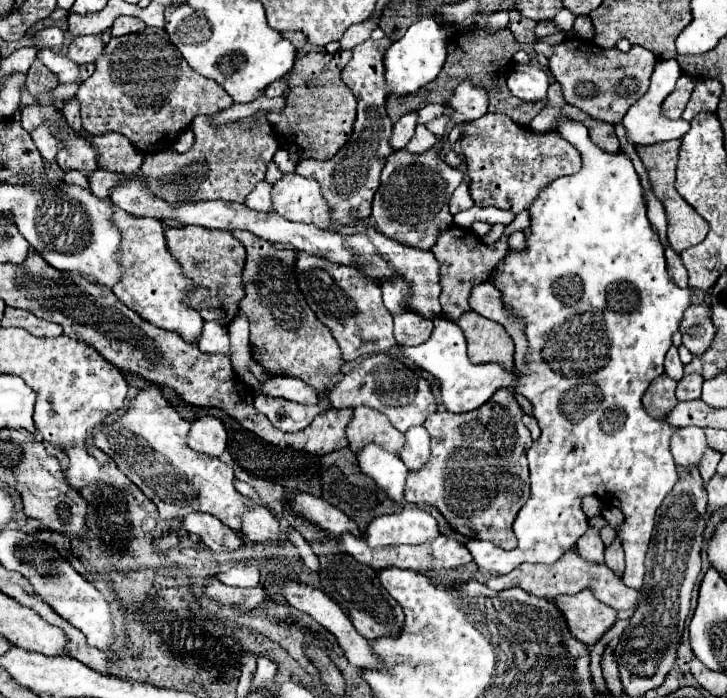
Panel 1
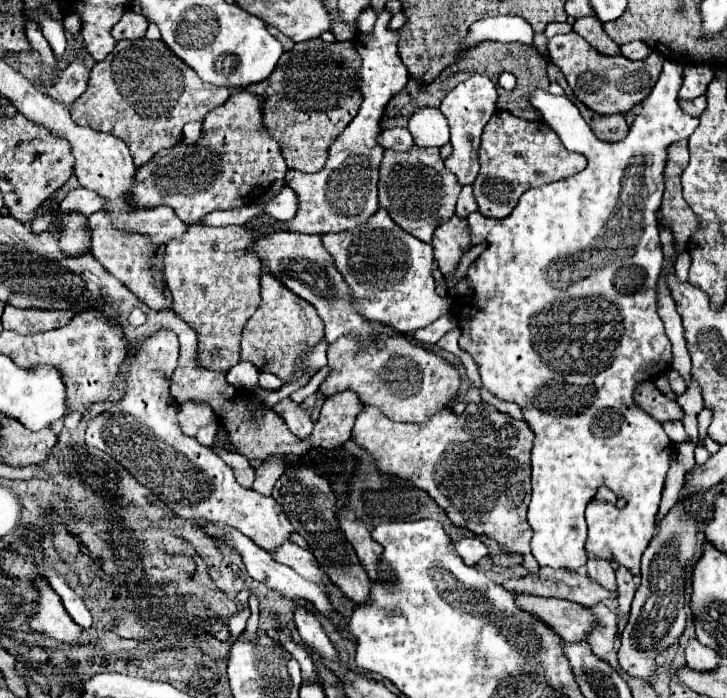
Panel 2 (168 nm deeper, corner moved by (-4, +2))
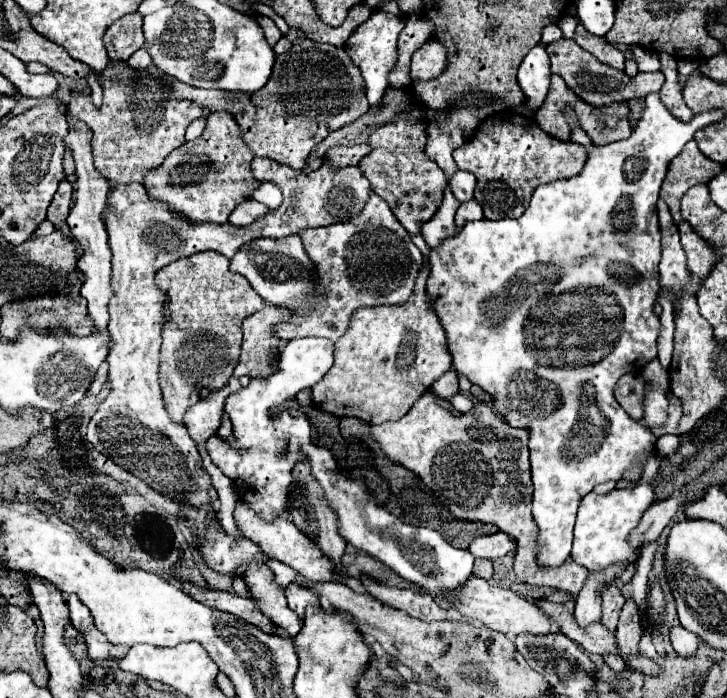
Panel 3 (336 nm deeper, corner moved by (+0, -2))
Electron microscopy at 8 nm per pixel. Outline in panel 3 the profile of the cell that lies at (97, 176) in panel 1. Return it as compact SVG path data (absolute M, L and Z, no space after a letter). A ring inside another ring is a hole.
M214 112L208 116L206 120L206 128L204 132L194 140L194 142L186 142L184 146L180 146L178 150L174 150L158 168L152 168L146 176L144 176L144 186L150 198L160 200L164 204L168 204L174 212L182 214L188 222L192 224L224 224L228 222L230 212L244 200L252 198L254 190L260 186L260 182L254 178L252 174L252 164L254 160L254 152L248 148L248 144L242 140L242 132L240 126L236 124L236 120L232 118L230 112Z

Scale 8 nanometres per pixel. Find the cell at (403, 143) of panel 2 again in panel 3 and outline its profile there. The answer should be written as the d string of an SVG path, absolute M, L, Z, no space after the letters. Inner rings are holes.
M360 144L360 146L336 146L326 152L326 156L336 164L336 166L350 166L356 164L356 160L362 160L370 152L370 144Z

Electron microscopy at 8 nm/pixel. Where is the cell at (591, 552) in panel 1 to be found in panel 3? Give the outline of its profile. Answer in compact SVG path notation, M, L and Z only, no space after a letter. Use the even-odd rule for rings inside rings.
M614 582L604 586L600 596L602 596L602 622L606 628L614 630L618 624L618 614L624 604L624 596L622 596L618 584L614 584Z

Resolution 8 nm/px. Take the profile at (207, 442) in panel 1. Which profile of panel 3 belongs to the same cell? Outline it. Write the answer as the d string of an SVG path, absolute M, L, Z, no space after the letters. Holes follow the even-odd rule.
M206 250L206 252L196 252L192 256L174 260L156 272L156 284L168 296L166 324L164 324L164 332L162 332L164 342L162 342L160 370L164 376L166 410L176 424L182 424L184 412L200 400L200 396L198 396L200 388L220 390L230 380L232 370L238 364L238 356L240 356L242 320L264 306L264 300L258 296L256 290L250 288L248 280L242 274L230 272L228 266L230 266L230 260L226 256L222 256L220 252Z

